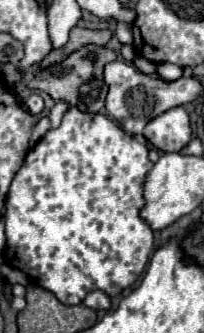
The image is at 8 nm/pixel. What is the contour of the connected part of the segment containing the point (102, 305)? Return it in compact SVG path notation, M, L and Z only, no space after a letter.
M91 292L85 300L83 300L85 306L93 308L93 310L109 310L111 308L111 302L109 302L109 296L105 296L105 292Z

